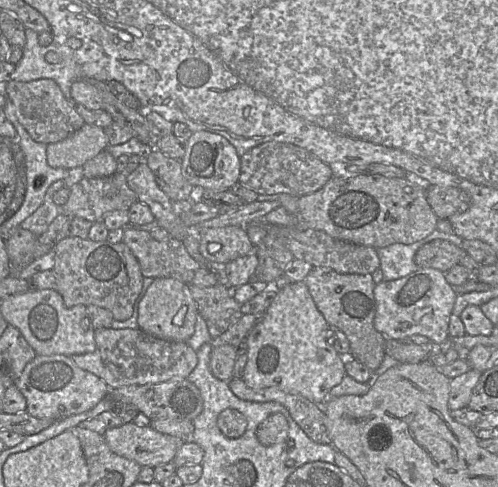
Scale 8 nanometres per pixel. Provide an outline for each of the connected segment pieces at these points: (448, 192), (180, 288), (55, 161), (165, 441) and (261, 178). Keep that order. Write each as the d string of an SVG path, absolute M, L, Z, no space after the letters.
M428 184L425 194L427 202L439 219L464 213L471 206L471 195L458 187Z
M157 277L139 302L138 328L153 336L186 342L194 333L197 315L197 305L188 284L173 277Z
M85 123L67 138L47 144L46 160L51 167L71 169L83 166L107 147L104 128Z
M132 422L107 428L103 437L115 454L137 462L142 467L170 463L183 439L156 431L150 425L138 426Z
M270 141L253 147L240 157L239 181L257 194L287 193L300 197L323 187L336 172L308 150L291 143Z

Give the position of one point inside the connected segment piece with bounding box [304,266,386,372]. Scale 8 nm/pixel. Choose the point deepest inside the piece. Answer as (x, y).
(347, 302)

